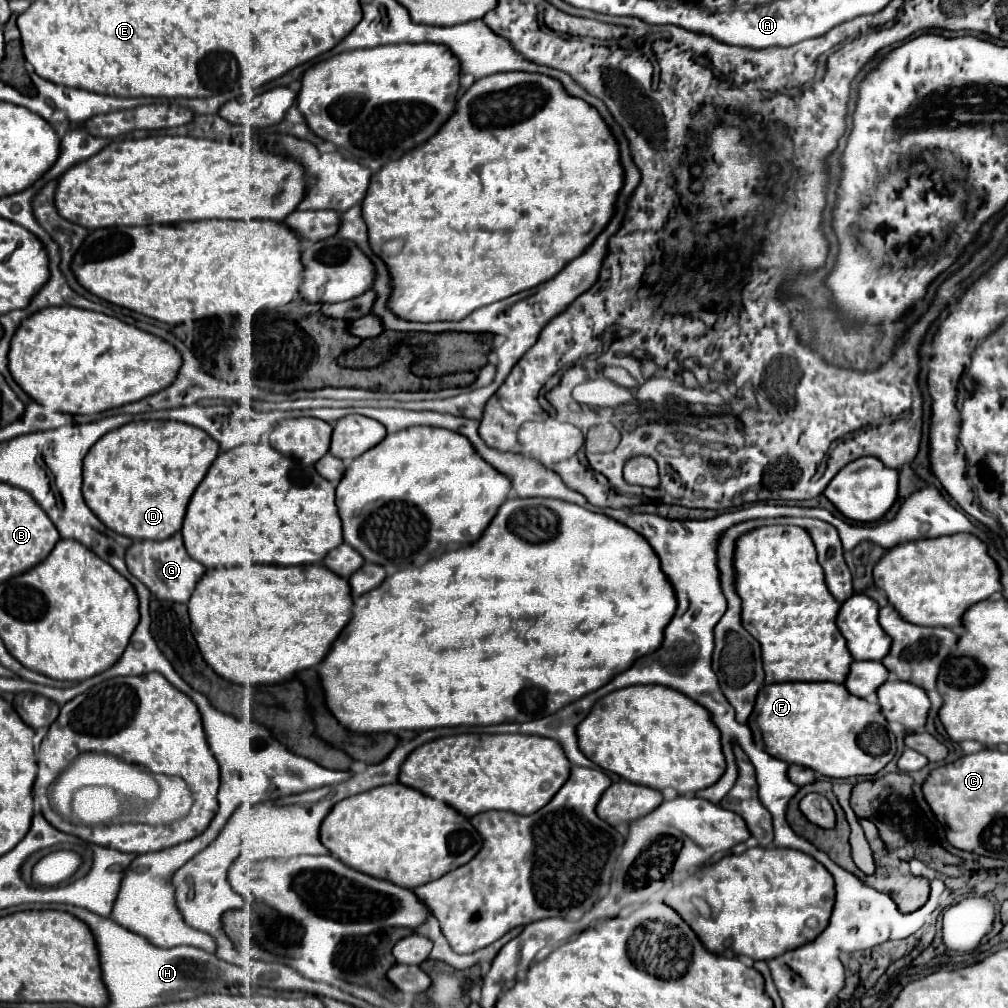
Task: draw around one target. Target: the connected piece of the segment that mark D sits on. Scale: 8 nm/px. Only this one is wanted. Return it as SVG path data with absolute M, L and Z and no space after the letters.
M173 420L129 422L99 440L83 460L83 498L113 532L131 540L165 540L181 530L187 504L219 454L219 446L201 428Z

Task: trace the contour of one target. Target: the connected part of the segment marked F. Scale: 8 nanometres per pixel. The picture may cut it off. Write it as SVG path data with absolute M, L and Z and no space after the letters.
M781 682L763 686L757 694L755 710L749 716L749 728L753 732L755 742L767 754L789 764L811 768L831 778L877 774L895 756L895 736L887 730L887 720L883 718L879 706L849 694L845 686L833 682Z

